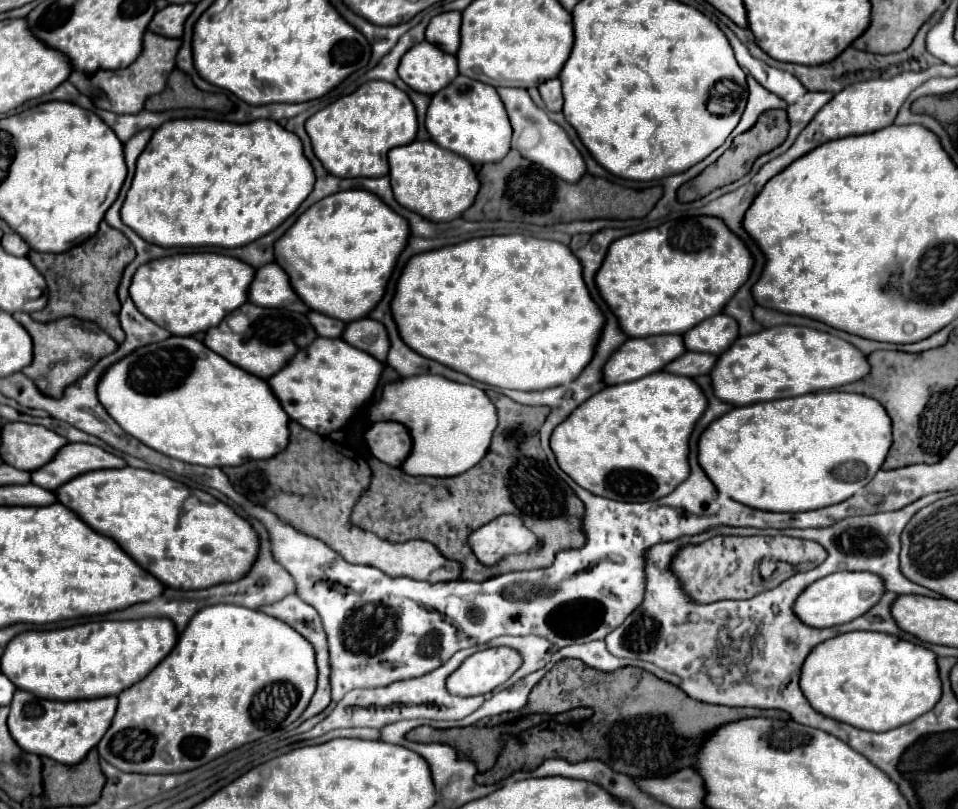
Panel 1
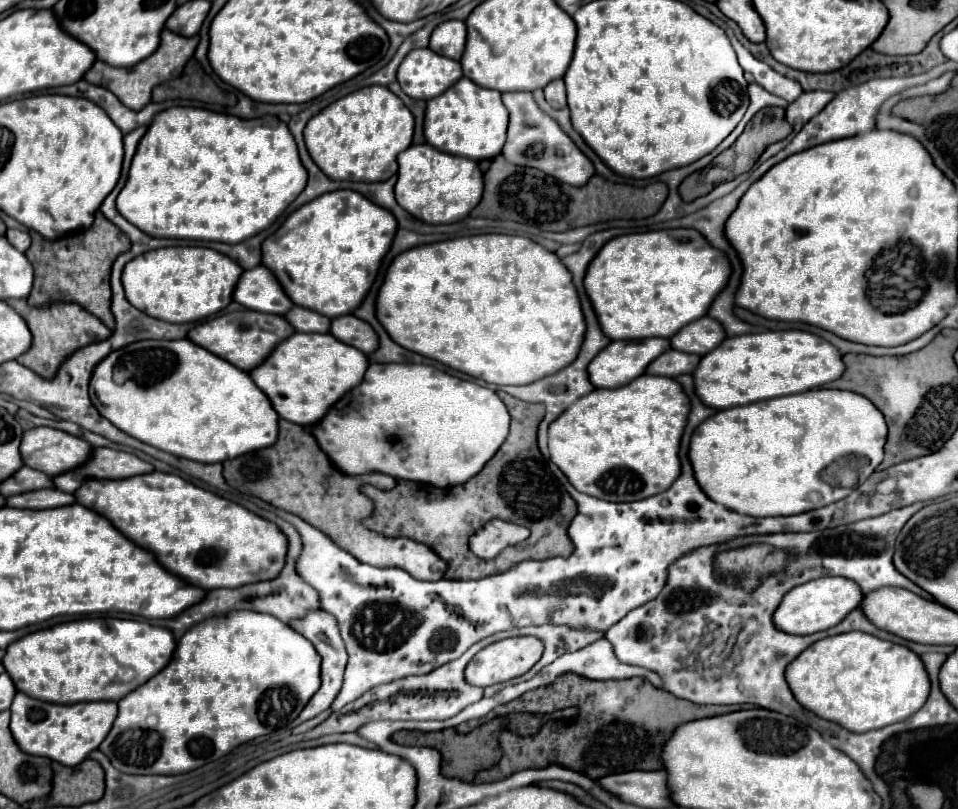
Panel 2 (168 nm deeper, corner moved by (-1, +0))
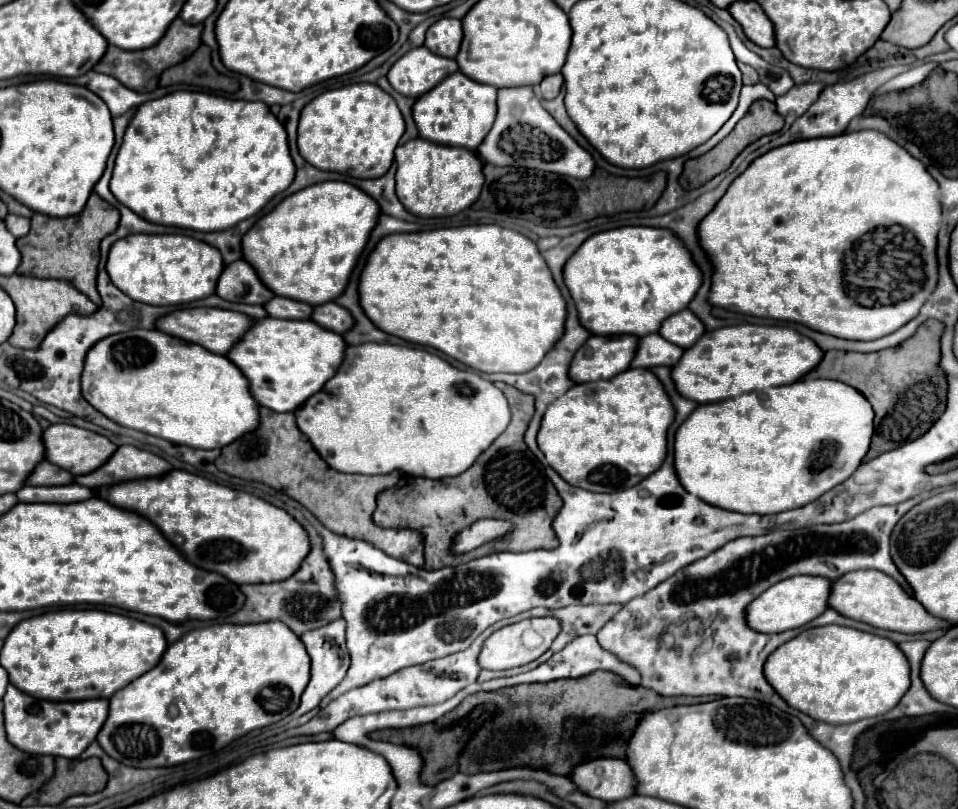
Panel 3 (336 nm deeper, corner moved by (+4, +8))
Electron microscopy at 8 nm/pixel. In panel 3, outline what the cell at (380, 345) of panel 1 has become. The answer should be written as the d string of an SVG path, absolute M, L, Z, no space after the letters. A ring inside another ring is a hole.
M325 303L315 307L311 319L321 327L335 331L339 335L343 335L343 331L349 331L349 327L353 327L353 315L349 315L349 311L345 311L345 307L337 303Z

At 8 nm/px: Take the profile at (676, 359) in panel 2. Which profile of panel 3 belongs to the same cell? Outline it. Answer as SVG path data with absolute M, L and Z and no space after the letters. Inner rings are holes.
M659 333L653 335L645 335L639 339L639 347L637 347L637 355L631 361L631 367L657 367L657 365L667 365L673 367L677 363L677 359L681 359L683 349L669 343L667 339L661 339Z

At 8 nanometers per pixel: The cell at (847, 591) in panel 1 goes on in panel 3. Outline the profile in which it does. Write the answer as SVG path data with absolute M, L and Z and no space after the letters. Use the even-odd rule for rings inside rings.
M813 575L791 577L791 579L779 581L777 585L769 587L765 593L761 593L749 605L747 623L749 623L749 627L753 627L761 633L781 633L787 629L797 629L797 627L817 619L825 609L829 609L829 597L831 597L829 579L813 577Z

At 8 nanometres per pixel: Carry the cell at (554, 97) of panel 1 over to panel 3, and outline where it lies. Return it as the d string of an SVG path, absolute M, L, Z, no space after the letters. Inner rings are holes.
M555 73L555 75L549 75L541 81L541 93L545 99L555 99L561 91L561 85L563 85L563 75L561 73Z

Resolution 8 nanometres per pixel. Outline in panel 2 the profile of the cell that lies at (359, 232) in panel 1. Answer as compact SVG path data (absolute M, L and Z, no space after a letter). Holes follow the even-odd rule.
M354 191L324 193L296 209L282 223L282 227L262 243L262 265L274 273L294 305L318 311L320 315L326 315L330 319L348 315L362 303L364 295L370 289L370 279L374 283L378 265L392 243L396 227L398 223L390 211L376 207Z

